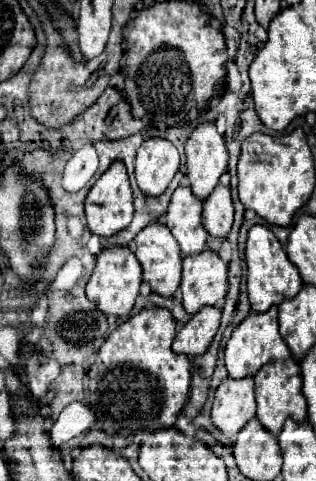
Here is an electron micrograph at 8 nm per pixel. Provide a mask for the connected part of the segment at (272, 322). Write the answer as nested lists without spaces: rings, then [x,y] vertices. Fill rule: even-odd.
[[[272,306],[266,312],[250,312],[248,318],[234,328],[226,344],[224,360],[226,360],[226,370],[230,378],[244,378],[244,376],[254,376],[270,360],[276,360],[276,358],[286,360],[290,356],[292,352],[278,332],[278,308]]]

